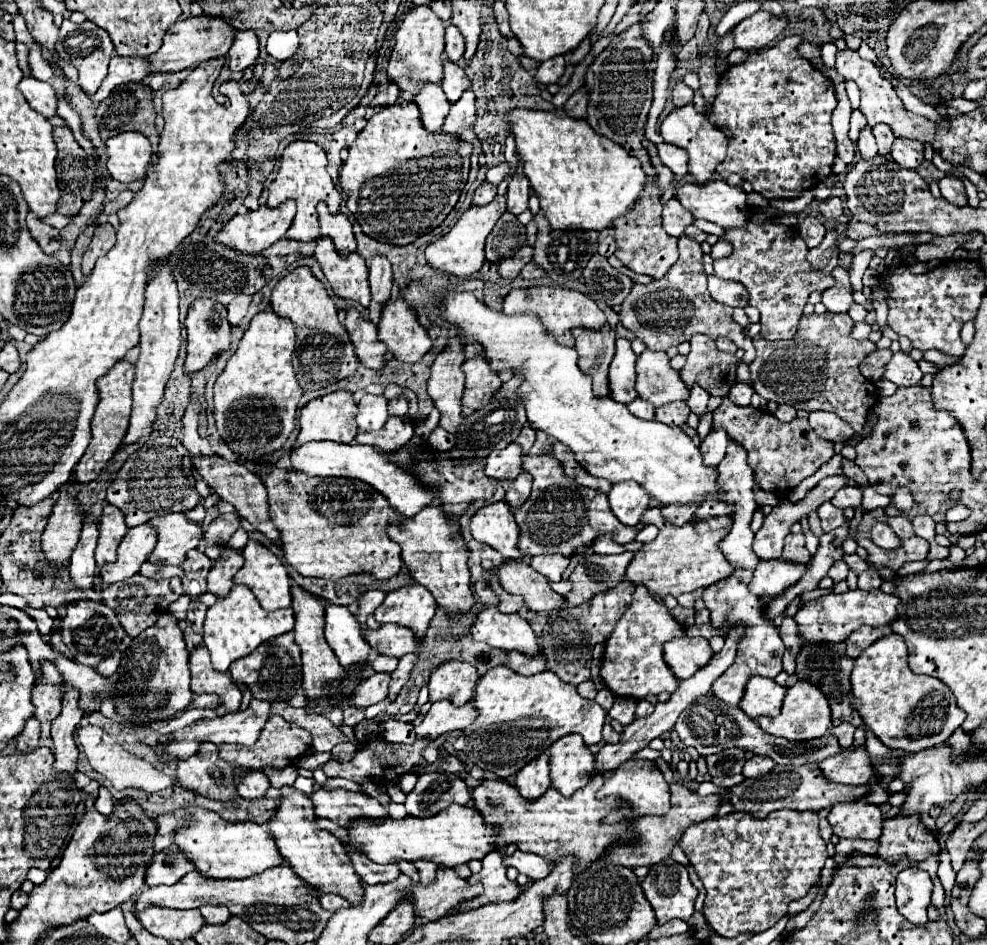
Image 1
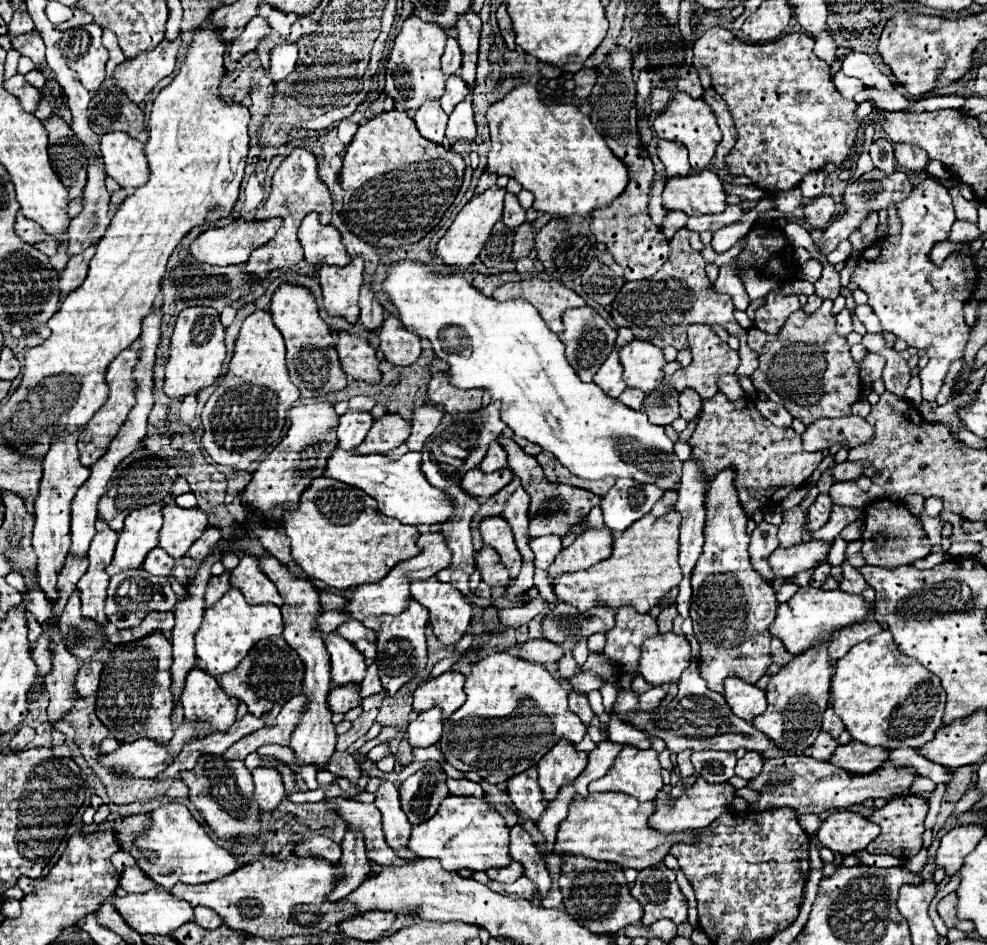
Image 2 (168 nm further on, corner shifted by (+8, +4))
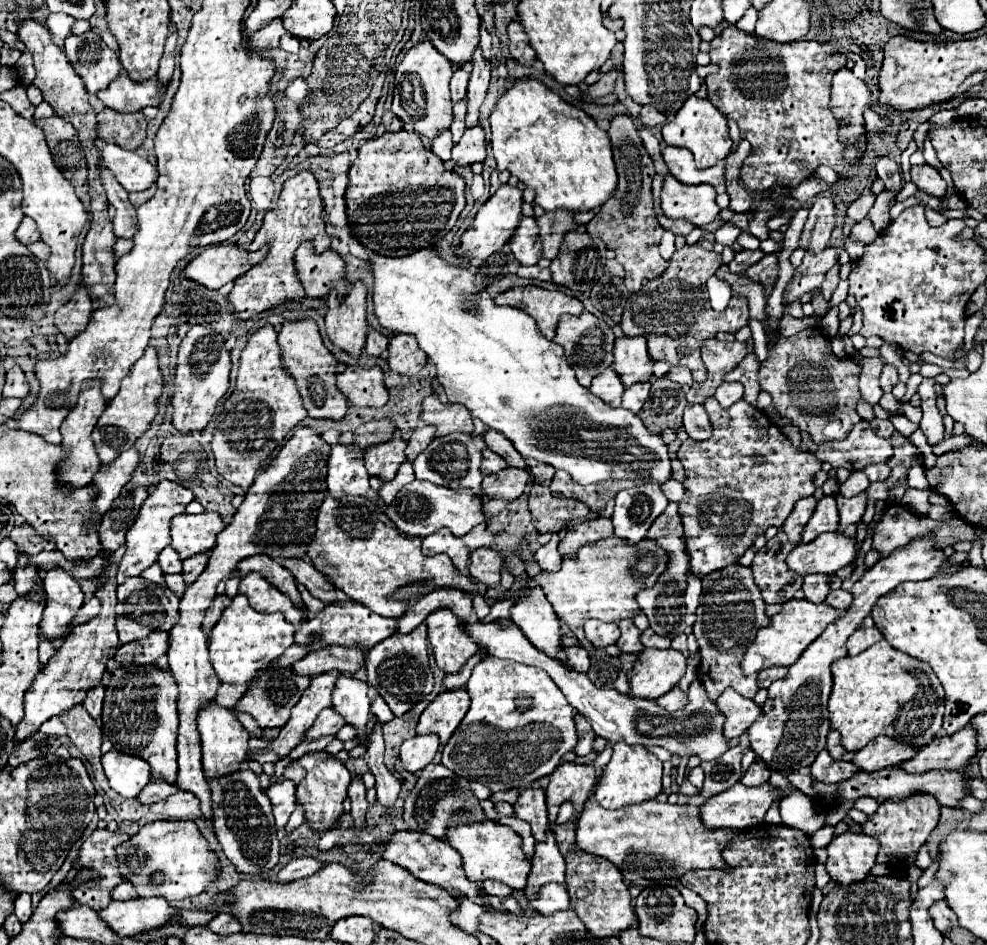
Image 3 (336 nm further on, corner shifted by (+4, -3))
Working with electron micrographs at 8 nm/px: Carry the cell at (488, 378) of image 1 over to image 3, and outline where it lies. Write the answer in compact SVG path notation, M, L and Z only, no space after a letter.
M436 393L428 395L422 401L422 421L426 425L436 425L436 437L462 431L462 433L472 433L474 423L470 417L470 411L462 405L454 403L442 403Z

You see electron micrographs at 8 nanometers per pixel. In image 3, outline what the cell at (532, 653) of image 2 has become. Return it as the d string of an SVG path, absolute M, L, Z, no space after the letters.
M564 647L564 651L568 653L568 667L570 669L578 669L580 673L586 673L588 667L590 667L590 659L588 659L588 653L586 649L582 647Z

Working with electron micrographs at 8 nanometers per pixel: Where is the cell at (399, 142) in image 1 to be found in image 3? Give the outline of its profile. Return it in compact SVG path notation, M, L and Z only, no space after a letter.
M406 129L366 139L348 175L350 185L344 195L348 227L364 247L386 257L434 247L454 227L466 205L464 177L446 171L444 161L422 145L418 133Z

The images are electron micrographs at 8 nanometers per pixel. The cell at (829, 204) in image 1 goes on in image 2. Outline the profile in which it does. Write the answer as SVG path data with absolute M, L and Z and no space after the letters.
M818 196L814 200L808 200L804 206L804 218L810 226L824 230L826 224L834 216L834 200L830 196Z

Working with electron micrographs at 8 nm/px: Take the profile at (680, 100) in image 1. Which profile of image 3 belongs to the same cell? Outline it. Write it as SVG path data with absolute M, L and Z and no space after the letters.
M644 105L640 111L640 119L642 119L644 127L656 127L656 125L662 125L666 121L666 115L662 111L654 109L652 105Z

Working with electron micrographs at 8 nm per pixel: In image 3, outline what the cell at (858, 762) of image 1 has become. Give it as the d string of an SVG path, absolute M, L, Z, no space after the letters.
M876 737L874 741L870 741L870 745L866 745L866 749L860 749L852 763L866 773L874 773L878 769L890 767L890 765L900 765L902 761L912 759L916 753L914 747L910 745L902 745L890 737Z

